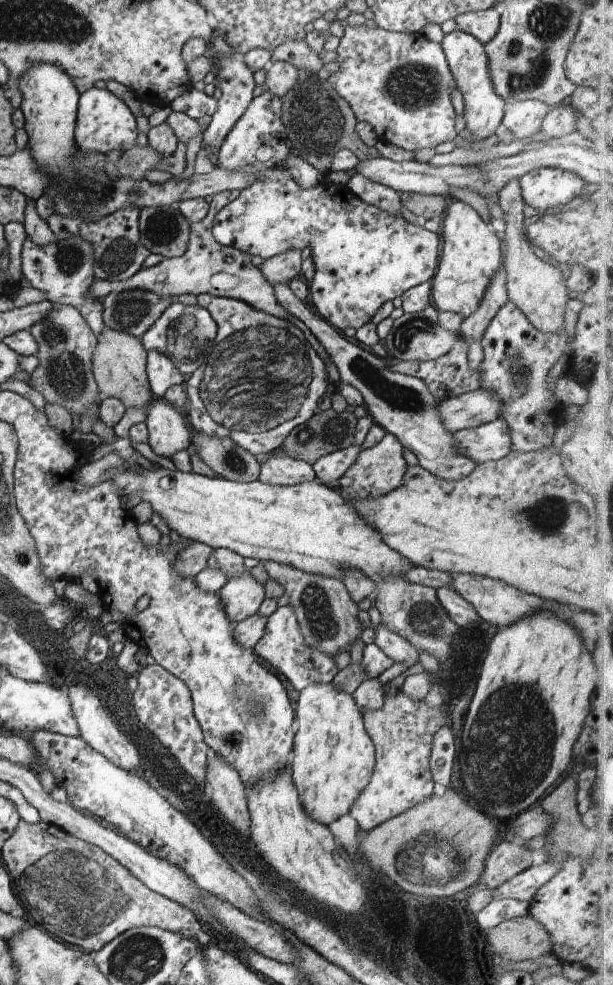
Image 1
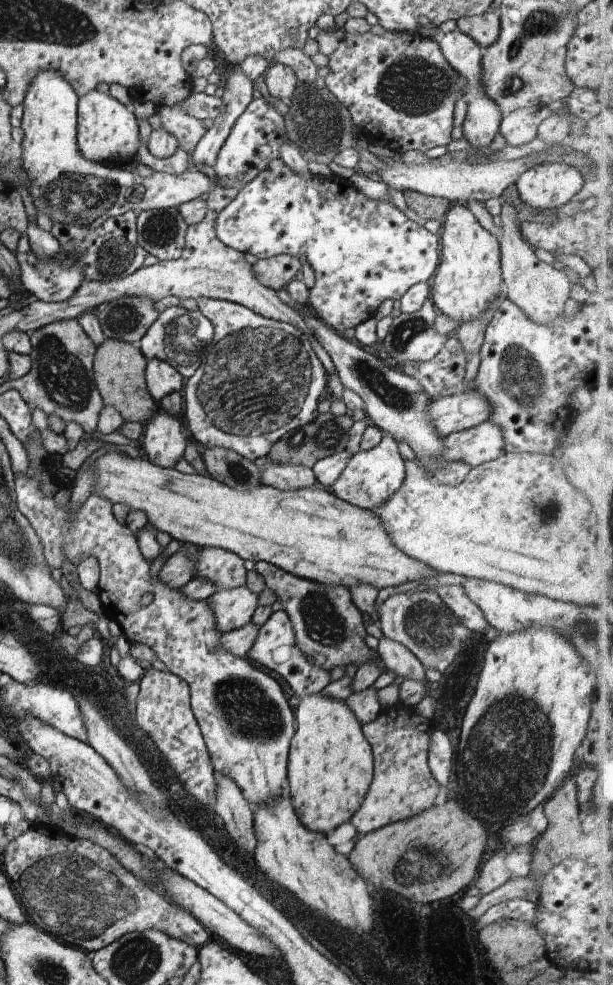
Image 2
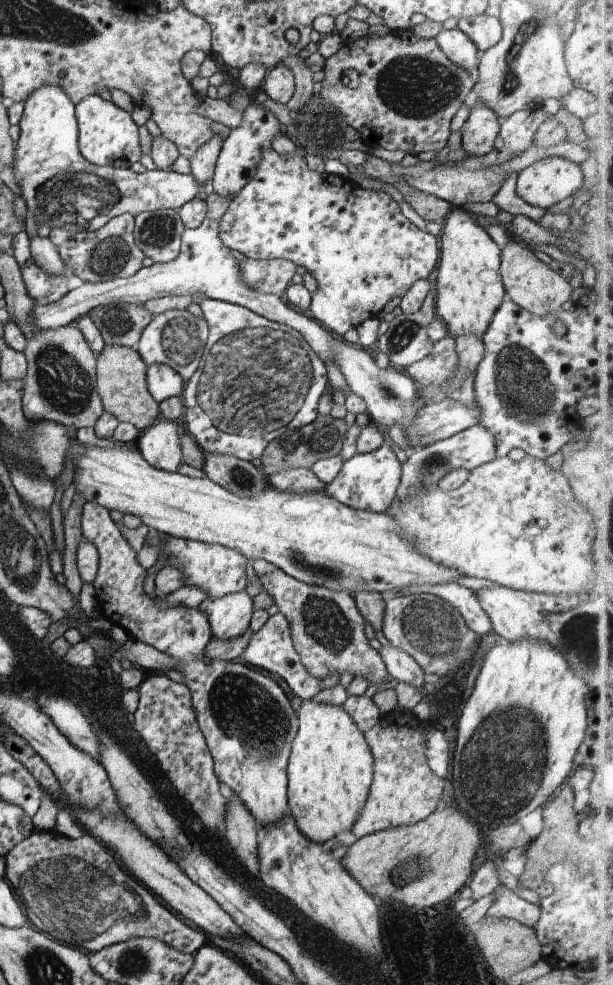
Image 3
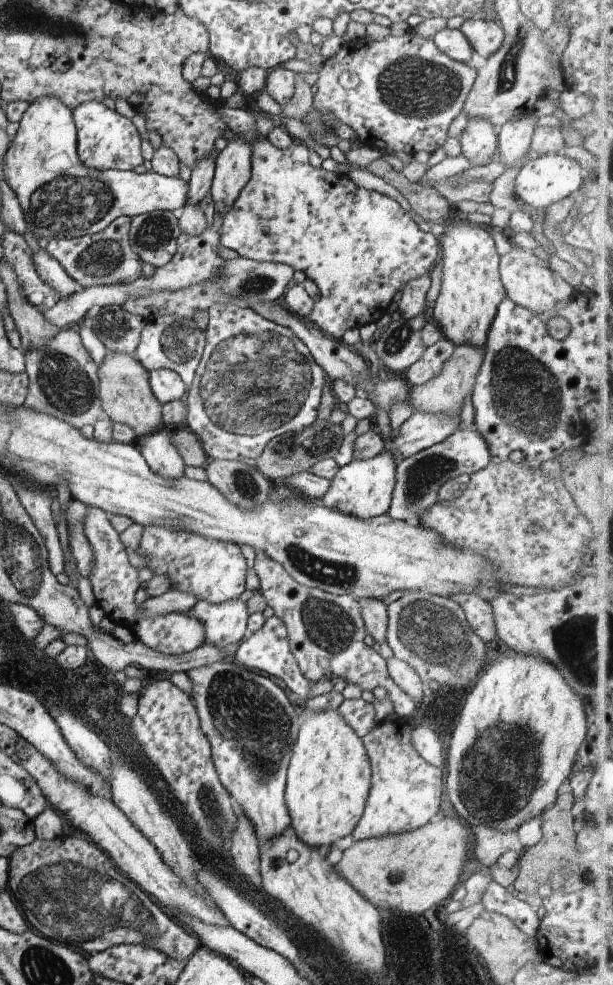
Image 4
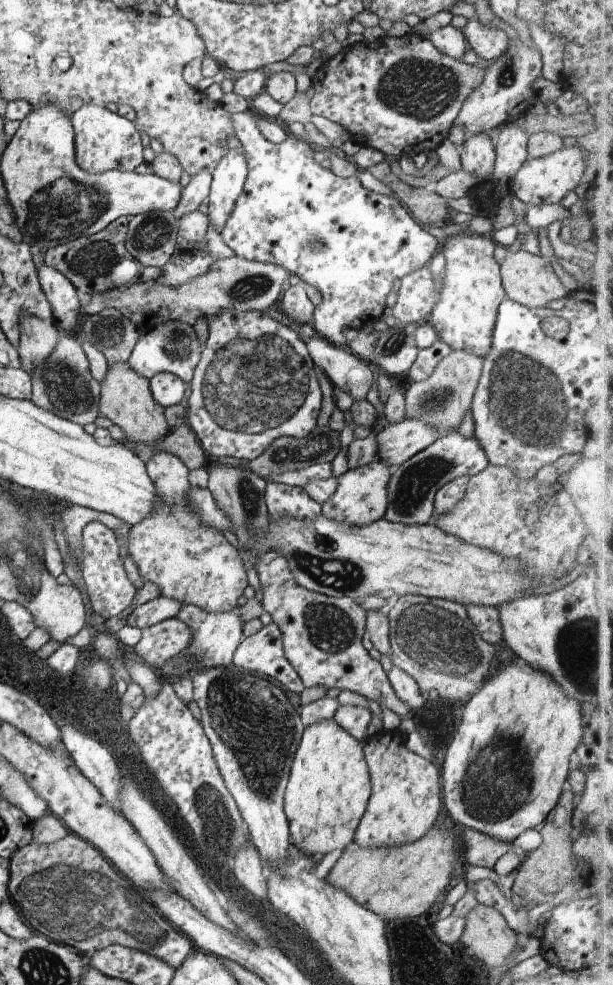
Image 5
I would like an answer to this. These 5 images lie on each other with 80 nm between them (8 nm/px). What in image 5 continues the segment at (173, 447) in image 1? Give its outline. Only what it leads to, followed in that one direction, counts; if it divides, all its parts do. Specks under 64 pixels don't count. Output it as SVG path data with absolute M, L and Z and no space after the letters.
M158 452L146 464L148 476L156 487L161 501L153 504L153 511L129 532L128 552L136 564L141 579L157 586L160 596L180 601L184 605L194 605L209 613L224 613L238 609L238 598L249 586L244 563L238 548L213 526L201 521L200 515L189 505L189 472L191 471L177 456Z

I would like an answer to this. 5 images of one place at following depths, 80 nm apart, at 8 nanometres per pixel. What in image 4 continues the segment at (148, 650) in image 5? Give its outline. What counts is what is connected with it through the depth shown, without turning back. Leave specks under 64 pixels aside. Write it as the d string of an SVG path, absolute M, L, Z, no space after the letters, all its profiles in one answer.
M88 507L83 531L94 555L89 580L93 588L95 604L104 610L104 616L118 625L127 626L142 644L163 655L181 655L204 644L206 636L199 620L185 613L168 613L161 617L148 618L143 613L141 605L136 605L134 595L140 588L138 571L131 566L127 549L122 545L119 534L111 525L108 512Z

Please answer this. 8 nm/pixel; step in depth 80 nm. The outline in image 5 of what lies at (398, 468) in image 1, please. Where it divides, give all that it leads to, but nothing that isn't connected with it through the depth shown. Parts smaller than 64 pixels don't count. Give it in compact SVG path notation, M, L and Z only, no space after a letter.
M376 459L367 465L350 468L338 478L334 494L321 505L321 513L330 520L345 523L351 527L363 527L380 520L388 506L387 486L392 470Z

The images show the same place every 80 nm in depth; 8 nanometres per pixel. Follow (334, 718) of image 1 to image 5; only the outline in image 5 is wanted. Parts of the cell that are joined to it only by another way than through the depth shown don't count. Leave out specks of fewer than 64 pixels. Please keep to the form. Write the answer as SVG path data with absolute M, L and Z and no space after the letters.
M333 718L305 727L285 790L284 812L289 822L290 842L307 857L320 860L334 850L355 846L356 826L360 824L371 795L369 766L362 742L344 730Z

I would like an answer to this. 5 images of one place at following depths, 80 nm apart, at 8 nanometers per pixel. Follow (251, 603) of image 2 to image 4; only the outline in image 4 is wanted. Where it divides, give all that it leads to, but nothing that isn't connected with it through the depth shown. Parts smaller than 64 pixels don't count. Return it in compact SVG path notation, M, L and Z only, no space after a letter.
M240 598L219 605L196 601L186 614L202 623L206 636L204 644L215 646L225 660L232 661L246 638L247 620L250 616L247 604Z

